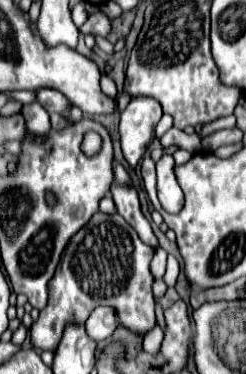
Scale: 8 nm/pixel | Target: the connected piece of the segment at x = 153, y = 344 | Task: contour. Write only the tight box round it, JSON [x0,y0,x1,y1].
[144,326,164,354]

